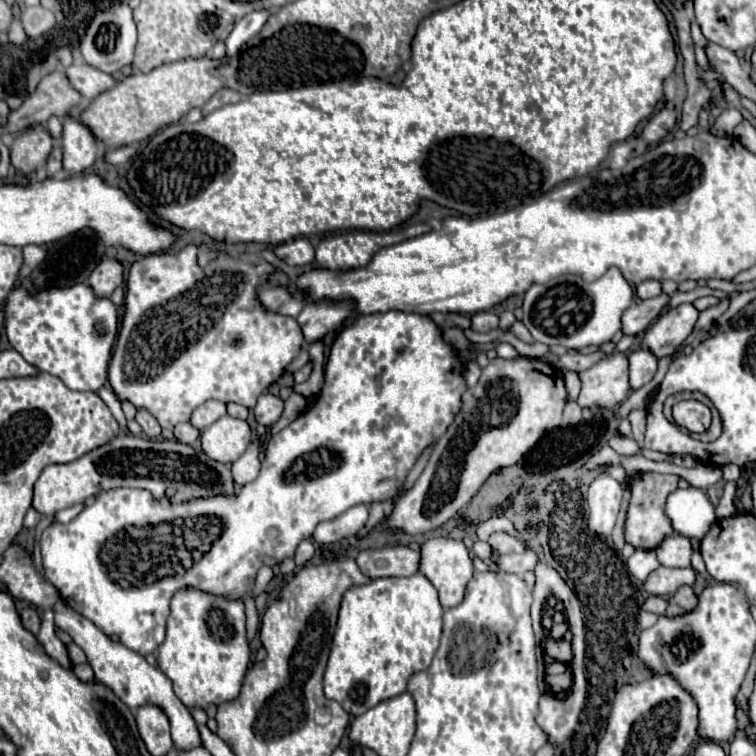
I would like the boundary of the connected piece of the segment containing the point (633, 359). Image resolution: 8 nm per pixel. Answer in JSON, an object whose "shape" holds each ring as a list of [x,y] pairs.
{"shape":[[[637,349],[629,355],[629,385],[631,391],[637,391],[639,387],[643,387],[645,383],[649,383],[653,379],[657,371],[657,357],[649,351]]]}

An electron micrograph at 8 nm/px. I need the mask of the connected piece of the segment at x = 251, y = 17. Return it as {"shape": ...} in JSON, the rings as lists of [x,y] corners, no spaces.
{"shape":[[[255,11],[255,13],[245,15],[245,17],[233,27],[233,31],[229,33],[229,37],[225,39],[227,57],[237,55],[239,49],[243,47],[243,43],[247,43],[247,39],[255,37],[255,35],[261,31],[261,27],[265,25],[267,17],[269,17],[269,11]]]}

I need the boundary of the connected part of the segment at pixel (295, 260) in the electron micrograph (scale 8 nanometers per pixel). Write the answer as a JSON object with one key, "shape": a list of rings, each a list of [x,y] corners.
{"shape":[[[299,237],[299,239],[293,239],[289,243],[281,243],[273,249],[273,253],[279,257],[279,259],[285,259],[287,265],[307,265],[311,261],[315,261],[315,249],[313,245],[305,239],[305,237]]]}

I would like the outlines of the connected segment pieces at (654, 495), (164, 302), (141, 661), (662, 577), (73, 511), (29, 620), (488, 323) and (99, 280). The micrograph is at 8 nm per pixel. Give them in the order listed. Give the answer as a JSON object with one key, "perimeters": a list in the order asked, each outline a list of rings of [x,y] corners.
{"perimeters":[[[[647,471],[631,477],[627,485],[631,489],[631,499],[625,519],[625,543],[633,545],[635,549],[655,549],[665,537],[673,535],[671,523],[663,513],[663,505],[665,505],[665,497],[677,489],[677,475],[659,475]]],[[[185,245],[181,249],[169,249],[169,251],[161,251],[161,253],[153,253],[153,255],[145,255],[139,261],[135,261],[129,269],[129,277],[125,281],[125,311],[123,311],[123,319],[121,319],[121,329],[119,329],[119,337],[117,337],[117,345],[113,349],[113,357],[109,361],[109,383],[113,387],[113,391],[117,393],[117,397],[121,401],[131,401],[135,407],[145,407],[149,413],[153,413],[159,421],[159,425],[163,429],[173,429],[181,419],[189,421],[189,415],[195,407],[203,405],[207,399],[221,399],[223,403],[239,403],[245,407],[255,407],[257,397],[271,385],[275,383],[283,371],[287,369],[287,365],[299,355],[299,351],[305,347],[305,339],[301,333],[301,327],[297,323],[295,317],[289,315],[279,315],[273,311],[267,311],[267,307],[263,307],[263,303],[257,299],[257,291],[267,283],[269,275],[275,271],[275,267],[271,263],[267,263],[265,259],[257,257],[257,255],[241,255],[241,257],[231,257],[231,255],[219,255],[217,259],[213,259],[211,263],[207,263],[207,267],[199,267],[197,263],[197,253],[199,247],[197,245]]],[[[57,601],[53,607],[53,613],[55,613],[55,625],[61,631],[69,633],[71,639],[85,651],[85,655],[95,671],[95,679],[99,679],[103,685],[111,687],[111,691],[115,691],[115,695],[119,695],[119,699],[123,699],[123,703],[127,703],[131,709],[137,709],[145,703],[161,707],[163,713],[171,719],[171,737],[173,737],[177,751],[189,751],[189,749],[203,745],[191,711],[177,699],[177,695],[173,693],[171,681],[157,667],[151,667],[143,655],[127,649],[121,643],[111,641],[89,619],[85,619],[83,615],[79,615],[71,607],[67,607],[65,601]]],[[[657,567],[643,583],[643,589],[649,595],[673,595],[677,591],[677,587],[681,585],[693,585],[695,583],[695,571],[693,567],[685,567],[685,569],[671,569],[671,567]]],[[[77,503],[77,505],[73,505],[73,507],[67,507],[67,509],[63,509],[63,511],[57,511],[57,513],[53,515],[53,521],[57,521],[57,523],[69,523],[75,515],[79,515],[79,511],[81,511],[83,507],[85,507],[83,503]]],[[[33,607],[21,609],[19,615],[21,615],[21,623],[23,623],[23,627],[27,627],[27,631],[31,631],[31,633],[39,631],[39,615]]],[[[475,313],[471,317],[471,331],[477,331],[477,333],[487,333],[491,329],[495,329],[499,325],[499,317],[493,315],[493,313]]],[[[103,259],[91,273],[87,285],[95,291],[95,297],[111,297],[115,287],[123,285],[123,265],[113,259]]]]}

